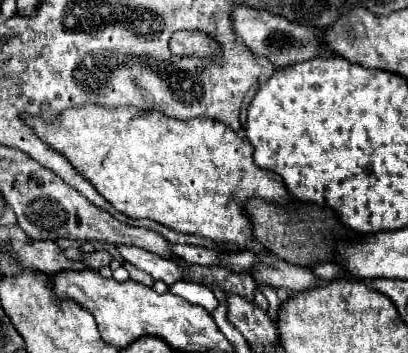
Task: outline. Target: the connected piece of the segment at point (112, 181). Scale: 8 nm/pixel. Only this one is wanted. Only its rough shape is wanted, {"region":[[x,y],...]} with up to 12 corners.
{"region":[[83,104],[37,138],[121,214],[253,240],[281,176],[211,118]]}

